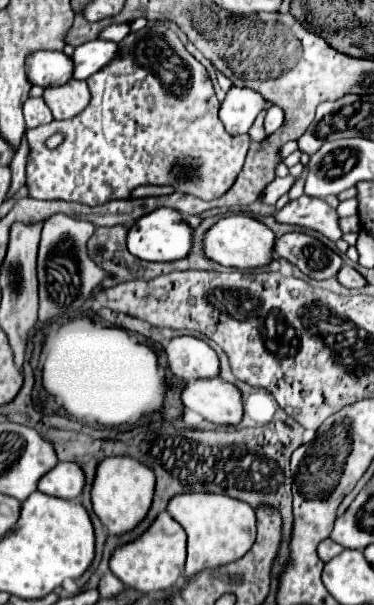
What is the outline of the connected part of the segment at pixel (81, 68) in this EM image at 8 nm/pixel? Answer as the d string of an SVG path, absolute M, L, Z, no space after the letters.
M92 40L86 44L76 46L72 60L74 60L74 76L76 80L86 80L94 72L102 70L110 60L118 56L118 44L110 44L108 40Z

